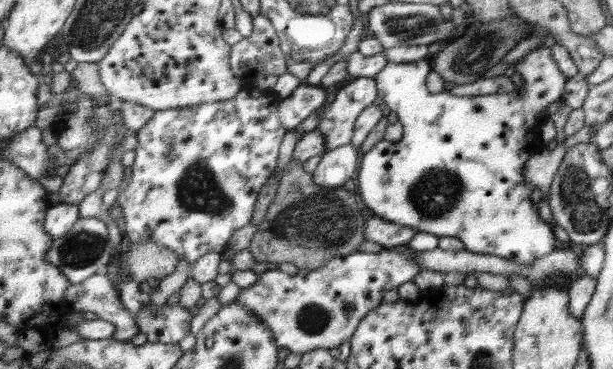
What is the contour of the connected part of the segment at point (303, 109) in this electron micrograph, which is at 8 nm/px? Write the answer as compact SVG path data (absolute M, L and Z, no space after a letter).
M300 84L288 98L281 100L279 119L284 127L294 130L312 111L325 102L326 92L318 86Z

